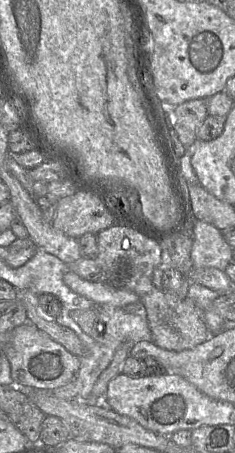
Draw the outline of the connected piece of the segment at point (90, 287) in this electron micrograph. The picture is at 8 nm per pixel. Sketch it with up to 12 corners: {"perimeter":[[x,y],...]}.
{"perimeter":[[69,270],[63,281],[98,305],[124,308],[140,301],[131,291],[87,281]]}

